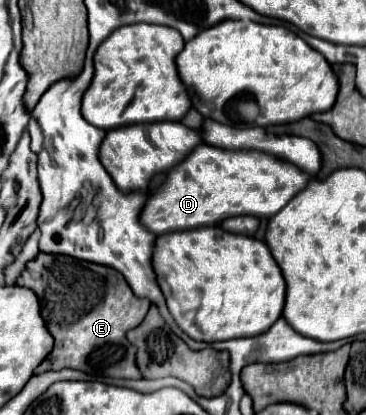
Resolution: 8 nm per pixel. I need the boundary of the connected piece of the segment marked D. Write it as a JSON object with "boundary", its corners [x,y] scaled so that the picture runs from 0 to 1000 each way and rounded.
{"boundary":[[[536,352],[503,395],[459,410],[454,434],[410,467],[388,501],[388,540],[426,569],[525,554],[546,545],[590,545],[617,525],[683,516],[738,525],[770,506],[836,443],[847,424],[792,390],[760,386],[705,361],[601,361],[585,352]]]}

